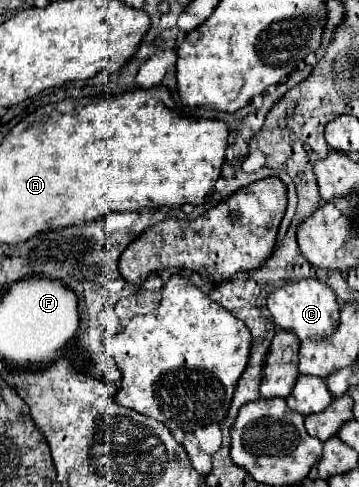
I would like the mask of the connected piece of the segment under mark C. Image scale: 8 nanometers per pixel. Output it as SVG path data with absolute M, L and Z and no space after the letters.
M301 279L297 283L287 283L279 287L269 295L267 309L279 329L297 335L301 341L315 339L315 337L319 339L329 337L339 325L339 311L341 311L337 303L337 295L323 281L315 281L315 279Z

